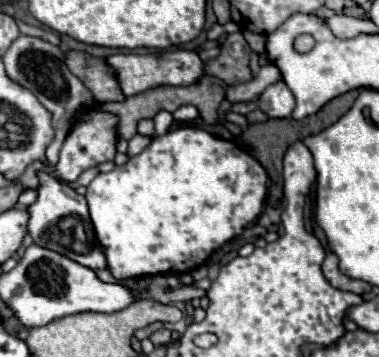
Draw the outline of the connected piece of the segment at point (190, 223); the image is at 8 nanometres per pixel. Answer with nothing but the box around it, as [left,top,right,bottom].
[87,126,267,280]

